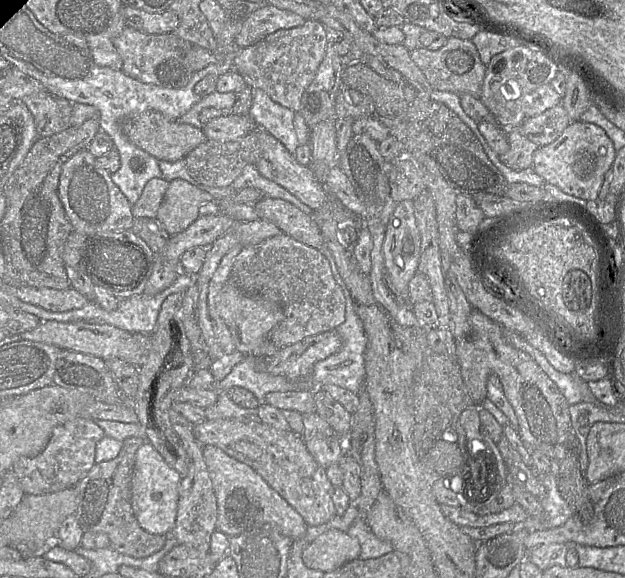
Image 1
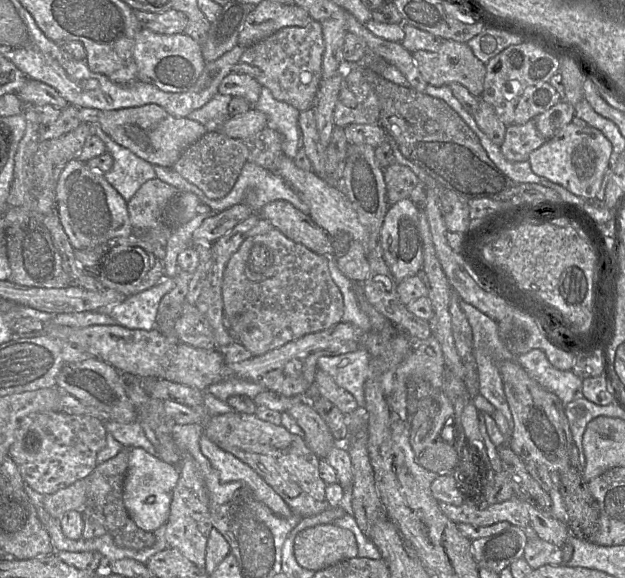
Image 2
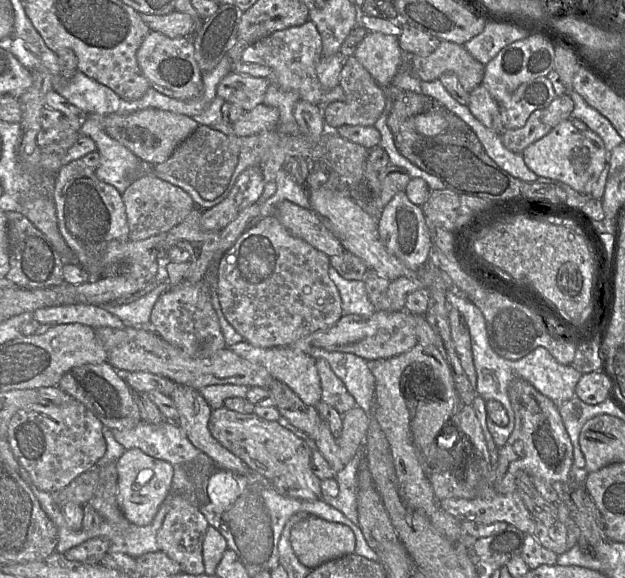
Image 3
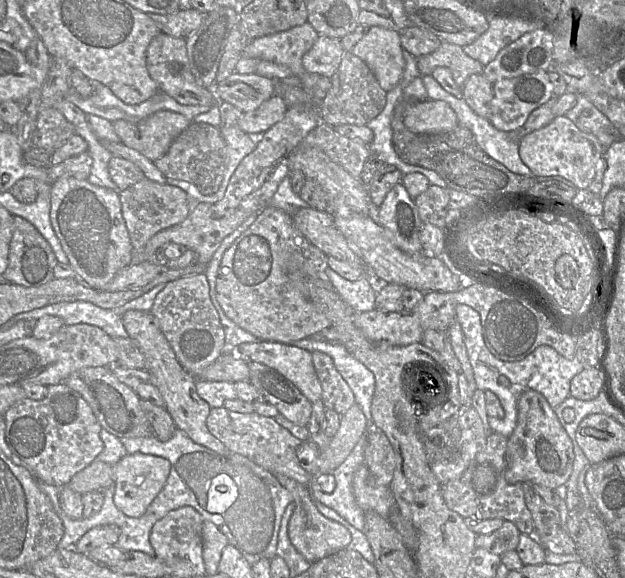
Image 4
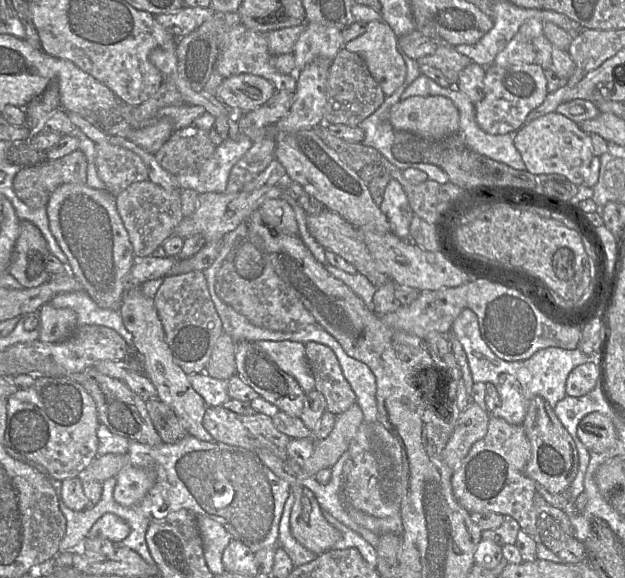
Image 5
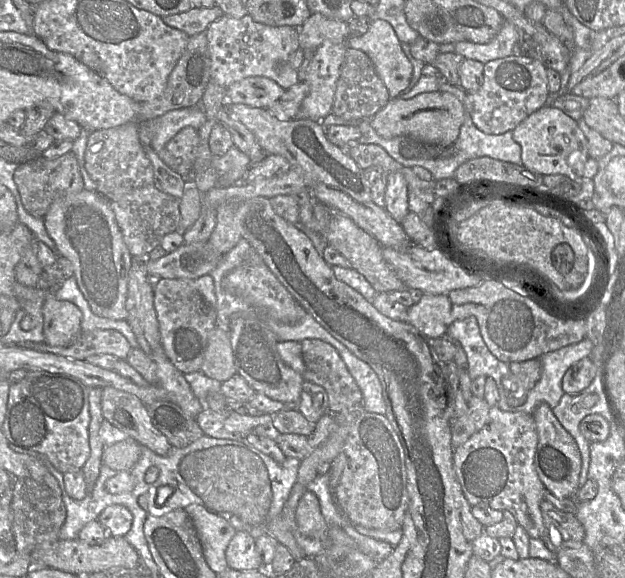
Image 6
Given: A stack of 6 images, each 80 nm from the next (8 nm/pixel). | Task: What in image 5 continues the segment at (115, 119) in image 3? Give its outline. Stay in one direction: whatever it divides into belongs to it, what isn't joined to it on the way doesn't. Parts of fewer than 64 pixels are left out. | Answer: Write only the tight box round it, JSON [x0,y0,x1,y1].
[127,117,174,155]

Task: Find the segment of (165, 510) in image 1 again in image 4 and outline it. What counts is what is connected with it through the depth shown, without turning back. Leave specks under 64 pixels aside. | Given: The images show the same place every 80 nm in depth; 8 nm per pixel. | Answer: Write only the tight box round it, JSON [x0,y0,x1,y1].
[114,452,170,517]

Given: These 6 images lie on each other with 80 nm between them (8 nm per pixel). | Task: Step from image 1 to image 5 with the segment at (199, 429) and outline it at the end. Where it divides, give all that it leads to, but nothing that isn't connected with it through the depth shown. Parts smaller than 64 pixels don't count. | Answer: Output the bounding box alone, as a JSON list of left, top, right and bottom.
[203,406,291,460]

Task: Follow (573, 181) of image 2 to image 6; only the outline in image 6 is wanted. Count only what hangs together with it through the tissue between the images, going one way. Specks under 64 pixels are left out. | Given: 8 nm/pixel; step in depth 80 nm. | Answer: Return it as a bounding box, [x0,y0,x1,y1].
[512,105,588,181]

